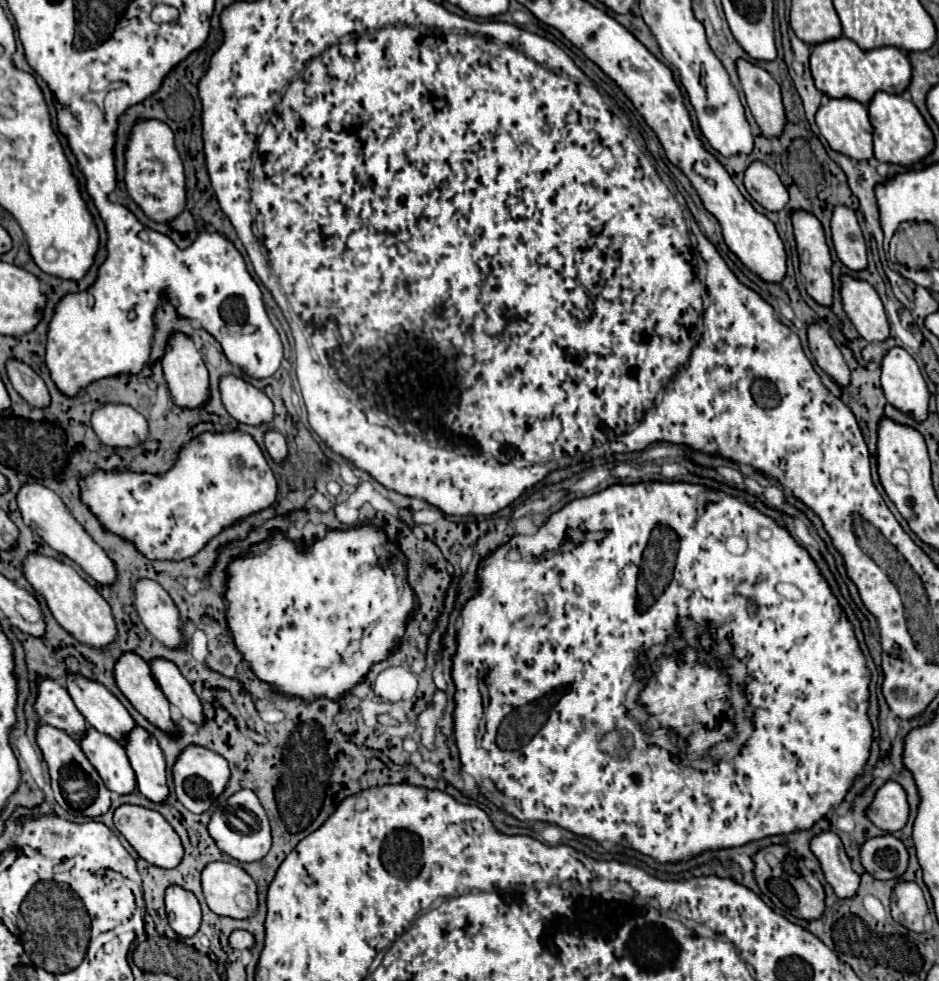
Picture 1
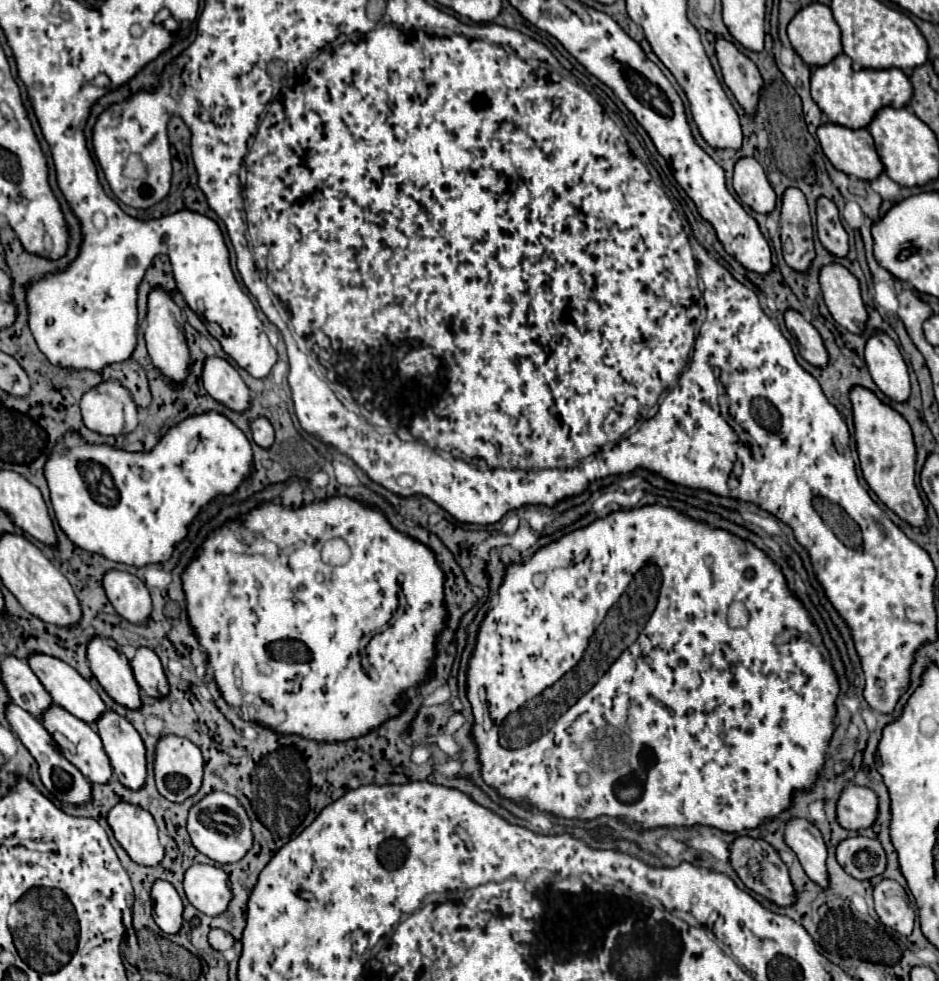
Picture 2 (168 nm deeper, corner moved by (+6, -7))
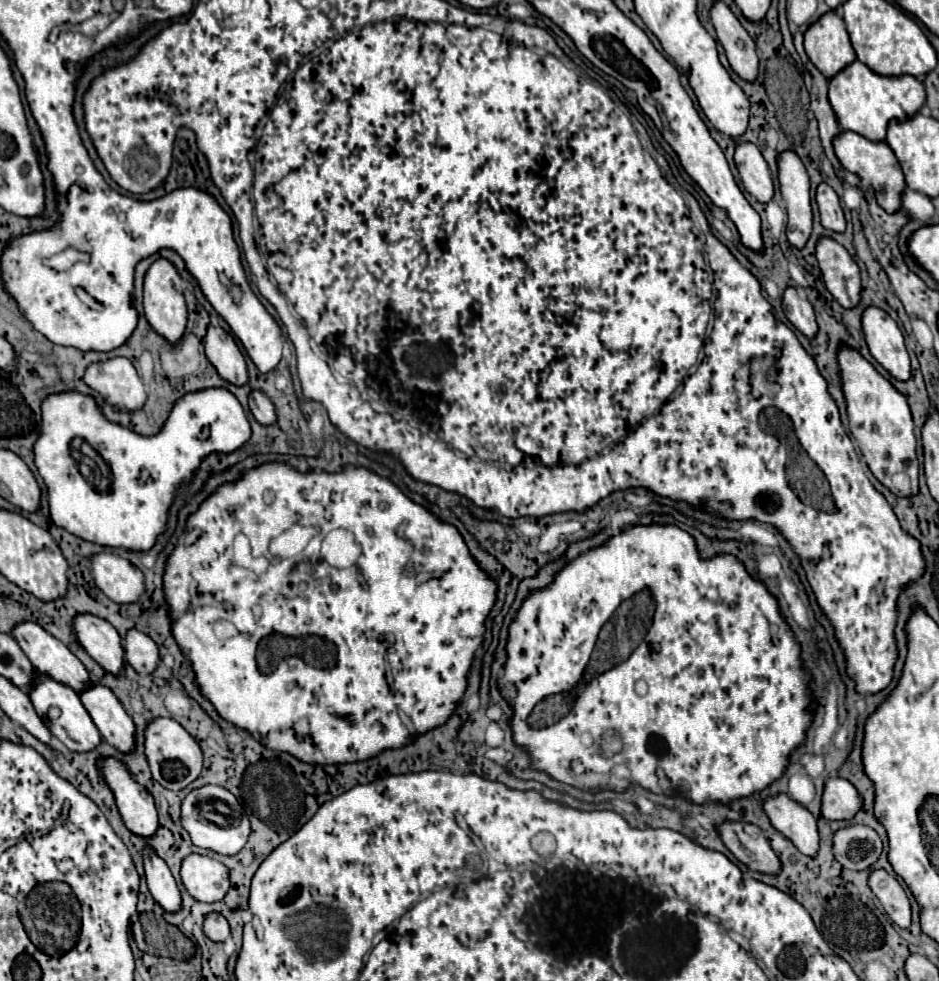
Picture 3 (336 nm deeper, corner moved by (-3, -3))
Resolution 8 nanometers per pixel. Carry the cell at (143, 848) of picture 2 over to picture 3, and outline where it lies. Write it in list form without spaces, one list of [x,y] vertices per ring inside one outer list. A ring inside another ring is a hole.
[[[115,759],[99,761],[107,785],[115,793],[117,809],[123,817],[125,827],[137,837],[153,837],[159,829],[159,817],[151,793],[139,785],[127,769]]]

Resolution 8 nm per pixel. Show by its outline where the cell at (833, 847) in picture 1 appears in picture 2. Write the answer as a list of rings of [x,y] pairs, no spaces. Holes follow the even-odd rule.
[[[790,819],[784,827],[784,841],[796,853],[806,875],[826,889],[826,845],[814,823],[808,819]]]

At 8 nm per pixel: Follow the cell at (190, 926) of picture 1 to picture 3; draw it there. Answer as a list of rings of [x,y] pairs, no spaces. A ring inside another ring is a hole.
[[[151,849],[143,855],[145,859],[145,881],[149,885],[149,891],[153,899],[167,911],[167,913],[177,913],[181,909],[181,893],[179,887],[165,865],[163,859],[159,859]]]

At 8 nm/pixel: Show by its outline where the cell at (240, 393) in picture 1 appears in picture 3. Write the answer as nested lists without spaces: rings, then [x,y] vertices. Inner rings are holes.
[[[209,327],[205,337],[205,355],[209,363],[217,369],[219,377],[231,385],[243,387],[249,381],[245,357],[239,351],[233,337],[221,327]]]

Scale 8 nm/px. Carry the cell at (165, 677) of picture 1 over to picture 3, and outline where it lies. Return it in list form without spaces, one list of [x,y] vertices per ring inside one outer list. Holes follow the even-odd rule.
[[[131,629],[131,633],[127,633],[127,637],[123,639],[123,647],[125,647],[125,657],[127,657],[127,663],[139,673],[139,675],[151,675],[155,671],[155,667],[159,665],[159,647],[157,643],[137,631],[137,629]]]

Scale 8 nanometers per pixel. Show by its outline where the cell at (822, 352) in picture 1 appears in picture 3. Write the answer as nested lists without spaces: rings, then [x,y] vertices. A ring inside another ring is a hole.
[[[789,287],[783,295],[783,311],[785,311],[785,317],[807,337],[807,339],[813,339],[819,331],[819,325],[815,321],[815,311],[811,307],[811,303],[807,299],[801,299],[799,293]]]

